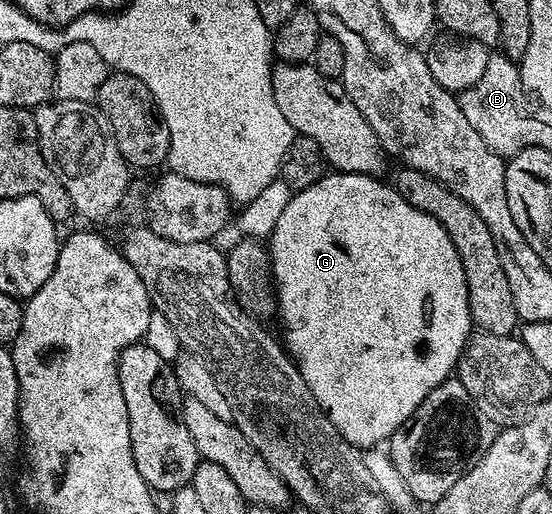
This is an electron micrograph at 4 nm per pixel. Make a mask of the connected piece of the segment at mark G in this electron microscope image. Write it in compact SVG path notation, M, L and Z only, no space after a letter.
M327 173L322 176L320 181L316 181L316 185L308 185L308 189L303 191L295 191L291 194L288 205L284 205L284 209L280 213L280 221L276 221L276 229L268 236L268 250L270 253L270 266L272 268L272 279L276 284L276 307L278 303L278 315L282 318L282 327L286 330L286 339L284 338L284 346L298 367L298 372L304 377L304 381L308 385L308 389L312 389L312 397L316 397L316 401L324 409L324 413L332 421L332 425L336 425L336 429L356 448L374 449L379 445L385 444L394 436L396 429L400 429L400 425L404 425L408 421L408 417L412 417L412 413L416 413L416 409L420 405L420 401L424 401L424 397L428 397L428 393L432 389L436 389L436 385L440 385L445 379L451 378L455 374L458 359L462 356L462 350L465 349L466 343L470 340L472 334L472 320L470 317L470 294L468 293L468 281L464 277L464 265L460 261L460 253L456 253L456 245L452 245L452 237L448 237L448 233L444 229L444 225L440 221L436 221L436 217L432 217L428 213L424 213L420 209L416 209L412 205L408 205L408 201L404 201L404 197L400 197L400 193L389 183L382 183L381 178L373 175L348 175L345 173Z

